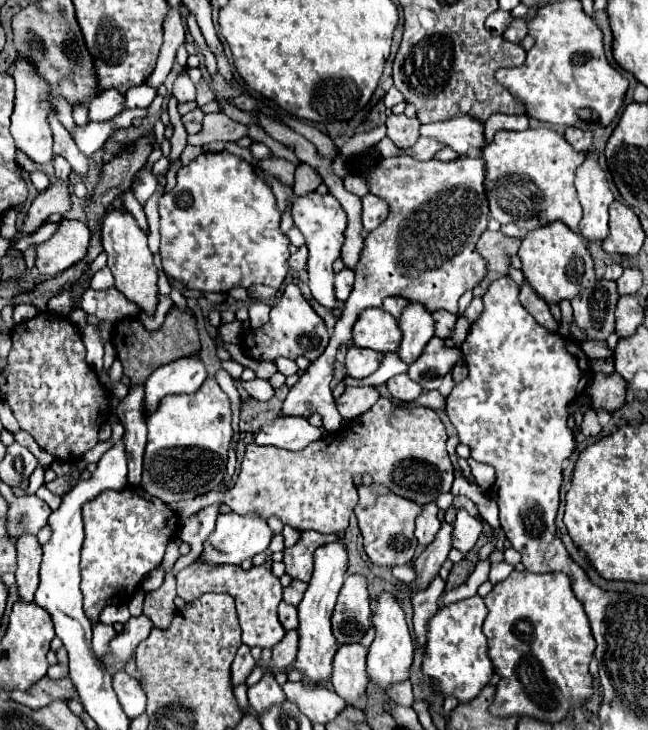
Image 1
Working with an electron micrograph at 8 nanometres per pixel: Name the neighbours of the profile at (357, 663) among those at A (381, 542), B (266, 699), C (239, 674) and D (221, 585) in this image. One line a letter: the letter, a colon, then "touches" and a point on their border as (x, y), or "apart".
A: apart
B: apart
C: apart
D: apart

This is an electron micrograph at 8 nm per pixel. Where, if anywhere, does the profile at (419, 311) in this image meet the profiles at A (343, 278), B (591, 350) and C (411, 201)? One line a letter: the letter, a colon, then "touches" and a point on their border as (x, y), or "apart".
A: apart
B: apart
C: touches (421, 303)

